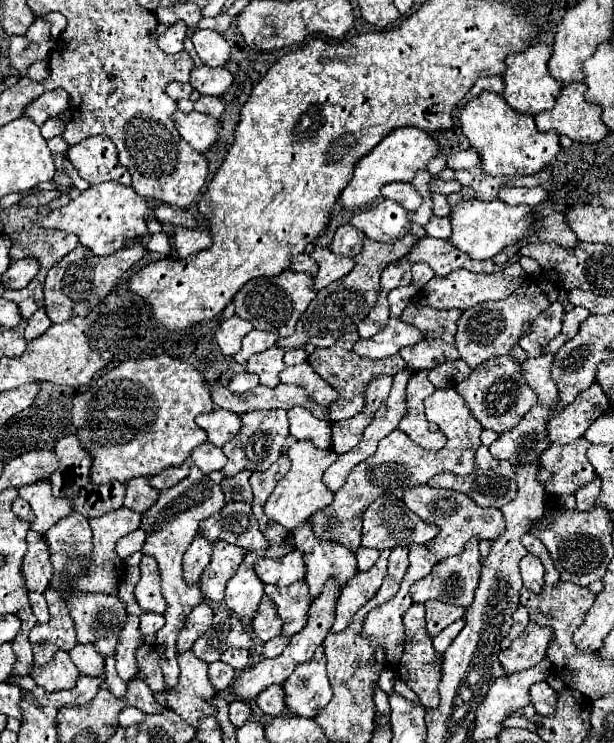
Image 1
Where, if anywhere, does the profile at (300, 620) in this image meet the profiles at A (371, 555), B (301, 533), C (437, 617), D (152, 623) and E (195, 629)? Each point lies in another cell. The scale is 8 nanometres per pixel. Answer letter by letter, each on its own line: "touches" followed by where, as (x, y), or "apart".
A: apart
B: touches (308, 590)
C: apart
D: apart
E: apart

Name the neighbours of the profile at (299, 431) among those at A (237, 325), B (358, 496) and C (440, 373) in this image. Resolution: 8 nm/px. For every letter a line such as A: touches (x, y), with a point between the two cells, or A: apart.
A: apart
B: apart
C: apart

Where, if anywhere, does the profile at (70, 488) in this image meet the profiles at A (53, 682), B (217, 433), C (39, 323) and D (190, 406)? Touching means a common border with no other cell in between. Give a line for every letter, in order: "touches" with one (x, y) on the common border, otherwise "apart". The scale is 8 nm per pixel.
A: apart
B: apart
C: apart
D: touches (91, 464)

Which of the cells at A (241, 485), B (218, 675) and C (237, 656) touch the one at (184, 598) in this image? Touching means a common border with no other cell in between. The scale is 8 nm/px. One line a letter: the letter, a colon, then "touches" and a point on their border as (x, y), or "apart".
A: touches (223, 492)
B: apart
C: apart

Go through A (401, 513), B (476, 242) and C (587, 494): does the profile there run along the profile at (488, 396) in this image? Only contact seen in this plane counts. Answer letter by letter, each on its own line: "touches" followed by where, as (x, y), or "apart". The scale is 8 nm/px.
A: apart
B: apart
C: apart

